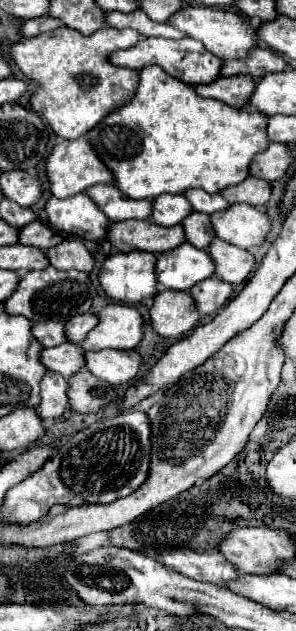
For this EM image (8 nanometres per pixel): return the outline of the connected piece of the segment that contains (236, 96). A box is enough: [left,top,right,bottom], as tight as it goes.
[193,74,255,108]

